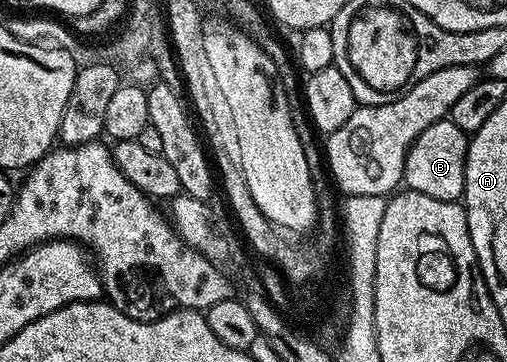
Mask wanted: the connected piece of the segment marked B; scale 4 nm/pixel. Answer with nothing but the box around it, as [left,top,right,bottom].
[403,119,468,201]

